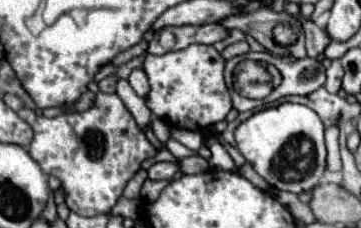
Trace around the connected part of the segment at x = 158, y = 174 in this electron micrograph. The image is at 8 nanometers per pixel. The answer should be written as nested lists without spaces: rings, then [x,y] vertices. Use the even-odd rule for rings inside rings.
[[[156,162],[148,168],[148,180],[164,180],[170,176],[176,176],[178,164],[172,162]]]

